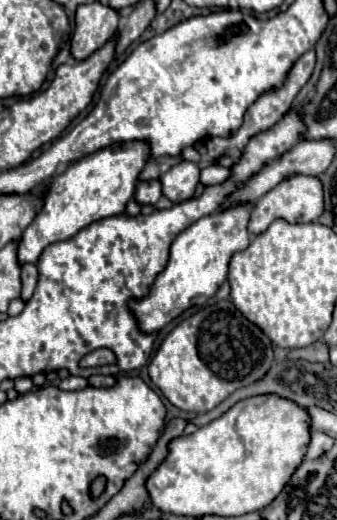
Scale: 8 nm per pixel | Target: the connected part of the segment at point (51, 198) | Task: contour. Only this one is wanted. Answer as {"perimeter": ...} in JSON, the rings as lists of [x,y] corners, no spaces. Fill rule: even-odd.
{"perimeter":[[[134,140],[112,148],[102,148],[100,152],[92,152],[71,163],[62,174],[54,176],[50,180],[42,212],[34,218],[34,222],[24,230],[20,238],[18,244],[20,264],[36,262],[46,246],[72,238],[76,232],[80,232],[82,228],[86,228],[96,220],[122,214],[126,210],[128,200],[134,198],[140,172],[148,160],[150,160],[150,144],[146,140]]]}

